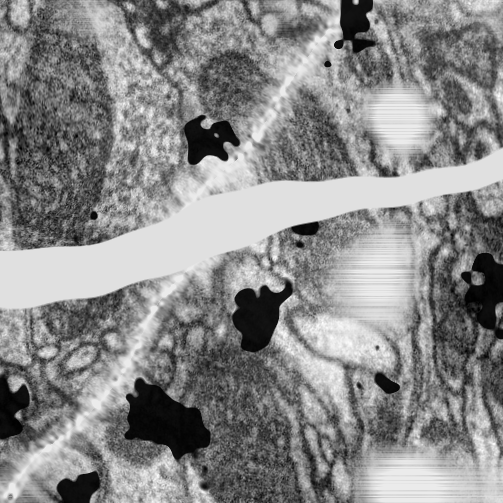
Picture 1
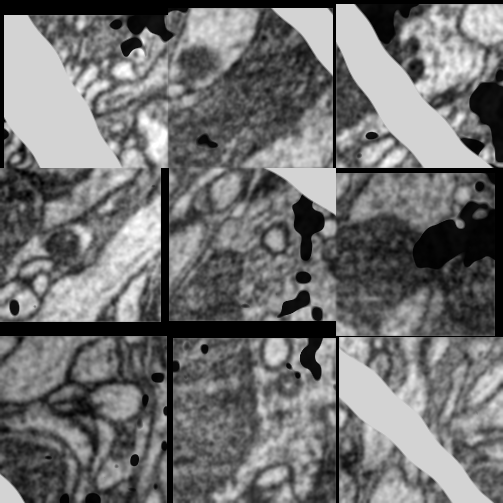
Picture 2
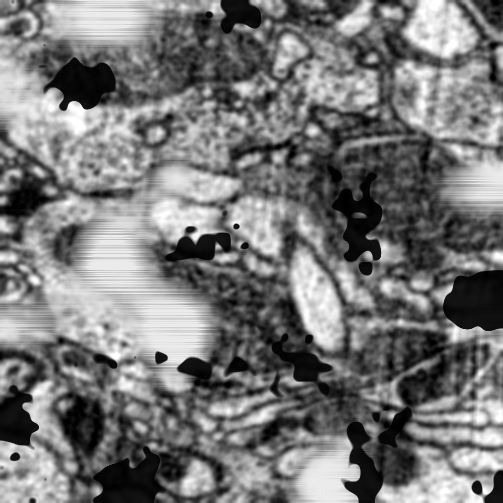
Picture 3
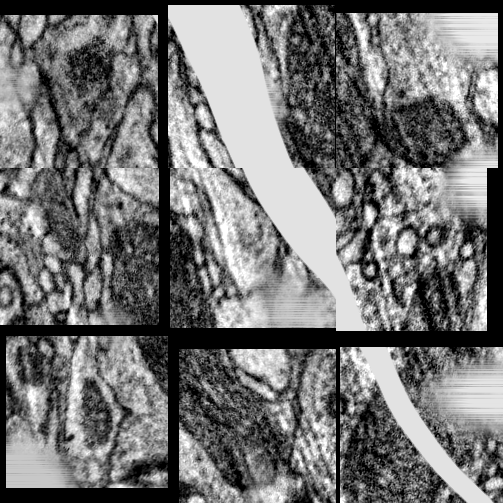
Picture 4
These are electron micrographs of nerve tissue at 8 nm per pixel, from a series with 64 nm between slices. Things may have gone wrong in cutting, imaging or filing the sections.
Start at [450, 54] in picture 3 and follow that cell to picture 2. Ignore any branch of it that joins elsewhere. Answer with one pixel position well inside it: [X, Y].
[496, 17]

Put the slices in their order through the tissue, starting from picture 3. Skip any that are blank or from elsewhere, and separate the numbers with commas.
3, 1, 4, 2

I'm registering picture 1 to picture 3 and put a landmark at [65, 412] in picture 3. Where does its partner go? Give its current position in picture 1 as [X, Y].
[413, 21]

